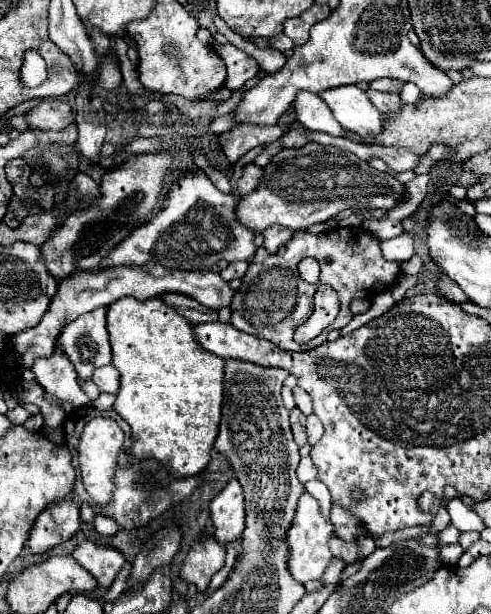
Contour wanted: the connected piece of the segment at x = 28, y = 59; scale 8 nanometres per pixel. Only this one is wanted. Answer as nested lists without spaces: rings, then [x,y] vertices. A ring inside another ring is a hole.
[[[27,50],[21,66],[21,84],[25,88],[41,86],[47,80],[47,62],[39,54],[39,50]]]

